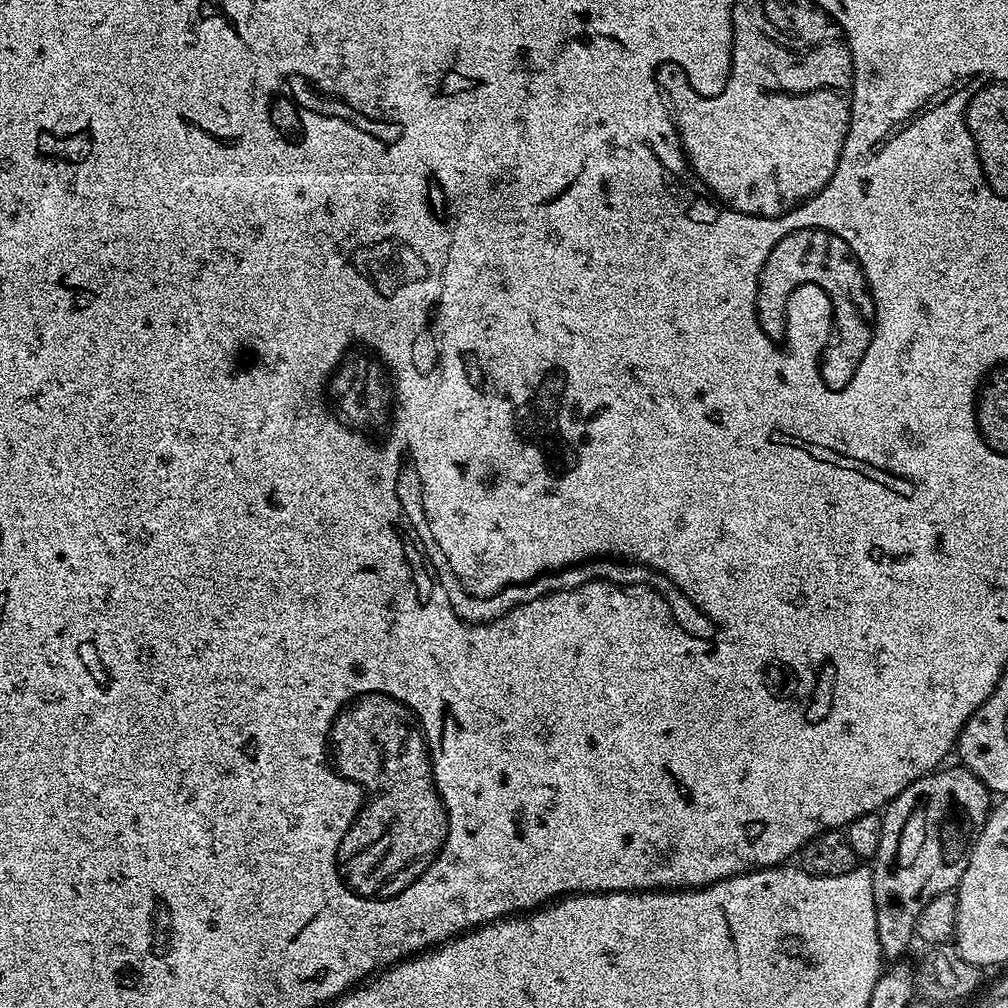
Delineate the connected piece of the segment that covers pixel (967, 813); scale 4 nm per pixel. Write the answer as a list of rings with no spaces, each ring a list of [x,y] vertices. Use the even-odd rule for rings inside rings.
[[[963,766],[956,768],[941,767],[939,770],[916,780],[902,794],[898,794],[883,809],[882,846],[874,857],[877,869],[889,868],[892,872],[873,871],[874,910],[878,922],[878,942],[880,955],[885,961],[900,962],[905,959],[912,936],[917,935],[920,916],[924,908],[938,894],[946,894],[959,889],[962,874],[968,868],[968,855],[976,842],[984,823],[988,821],[990,811],[990,793],[988,787],[975,774]]]

